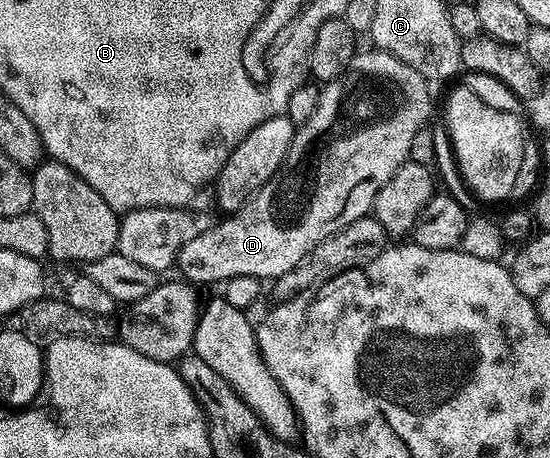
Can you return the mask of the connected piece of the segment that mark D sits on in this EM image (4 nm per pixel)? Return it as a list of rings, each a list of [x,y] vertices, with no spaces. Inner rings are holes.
[[[379,49],[371,50],[361,50],[352,58],[350,65],[337,79],[323,84],[318,109],[314,109],[314,117],[310,117],[310,121],[297,126],[296,136],[292,139],[288,156],[284,158],[278,173],[274,173],[272,180],[263,189],[257,191],[239,211],[224,217],[221,223],[213,222],[202,233],[198,233],[198,237],[194,237],[194,241],[186,241],[186,245],[180,250],[178,268],[180,267],[181,273],[184,274],[181,276],[187,282],[193,285],[201,285],[200,283],[220,285],[230,277],[254,277],[261,281],[281,279],[286,273],[290,273],[290,269],[294,269],[299,265],[319,243],[325,243],[330,236],[337,235],[346,225],[365,218],[371,212],[372,202],[378,193],[378,189],[382,189],[382,185],[386,185],[386,181],[390,181],[390,177],[394,177],[394,173],[402,164],[409,162],[414,137],[421,129],[429,126],[428,118],[432,115],[432,95],[428,92],[428,87],[430,88],[429,80],[424,79],[422,73],[418,73],[418,69],[410,69],[410,65],[398,61],[398,57]]]

